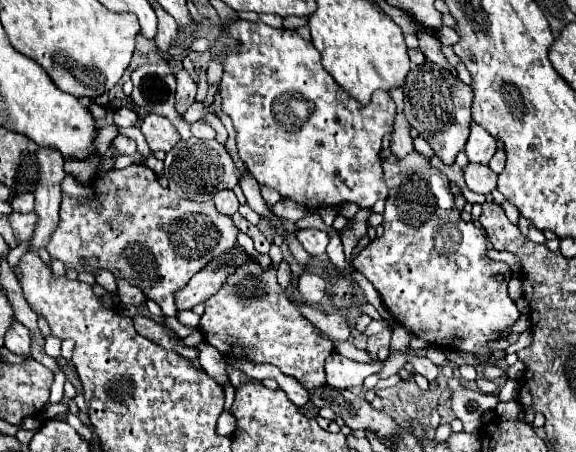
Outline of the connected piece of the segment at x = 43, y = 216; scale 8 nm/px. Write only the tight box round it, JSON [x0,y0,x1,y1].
[30,147,64,253]

